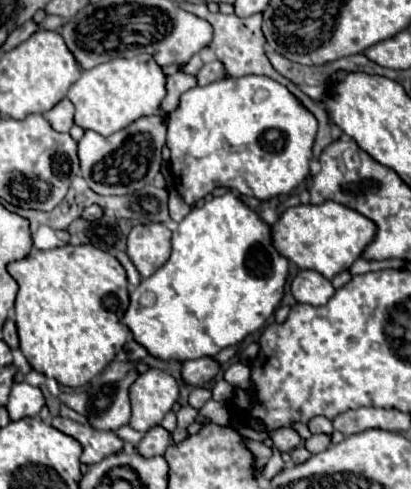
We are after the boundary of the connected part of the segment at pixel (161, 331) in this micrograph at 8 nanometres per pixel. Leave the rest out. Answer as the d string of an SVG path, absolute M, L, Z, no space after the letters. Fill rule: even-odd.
M228 190L226 194L218 196L218 198L212 198L208 202L204 202L204 206L200 208L194 208L180 224L178 224L178 230L172 234L172 256L170 260L158 268L150 278L144 278L138 288L130 294L130 306L122 318L122 322L132 330L134 334L134 340L138 344L142 344L152 356L156 358L162 358L162 360L194 360L194 358L202 358L202 356L216 356L222 348L228 348L228 346L234 346L238 342L242 342L248 334L256 332L260 326L264 326L264 322L270 318L270 314L278 308L282 296L284 296L284 284L286 284L286 278L288 278L288 258L284 258L274 246L272 246L272 228L270 224L266 224L252 208L248 208L242 198L234 192L234 190ZM142 294L154 294L154 302L152 306L140 306L142 304Z

